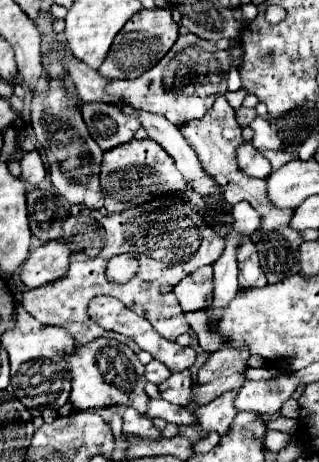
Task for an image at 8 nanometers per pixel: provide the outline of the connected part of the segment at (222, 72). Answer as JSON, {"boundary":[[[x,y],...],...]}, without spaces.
{"boundary":[[[186,33],[180,35],[176,45],[162,57],[162,61],[142,77],[112,81],[110,93],[122,95],[124,101],[128,101],[128,105],[132,107],[160,113],[174,125],[182,125],[184,121],[204,117],[204,113],[218,97],[218,95],[204,95],[204,91],[200,91],[200,83],[226,83],[228,69],[230,69],[228,51],[210,53],[200,45],[200,37]]]}

